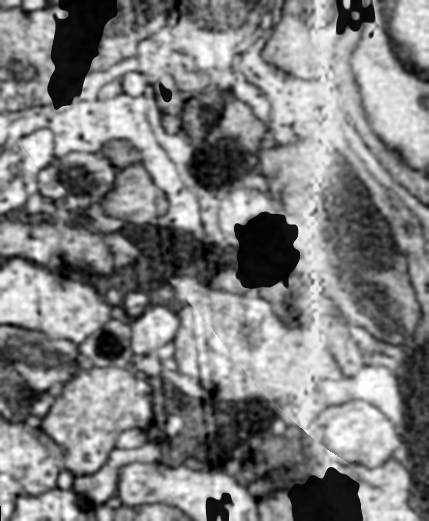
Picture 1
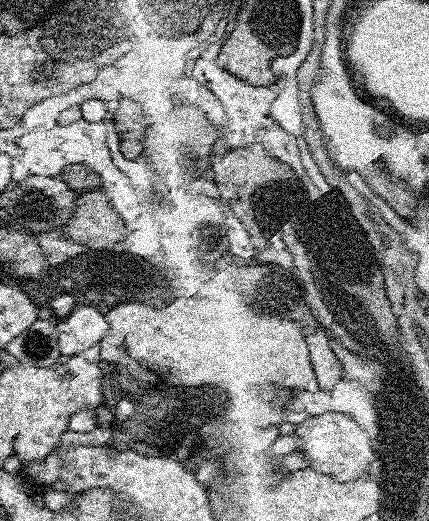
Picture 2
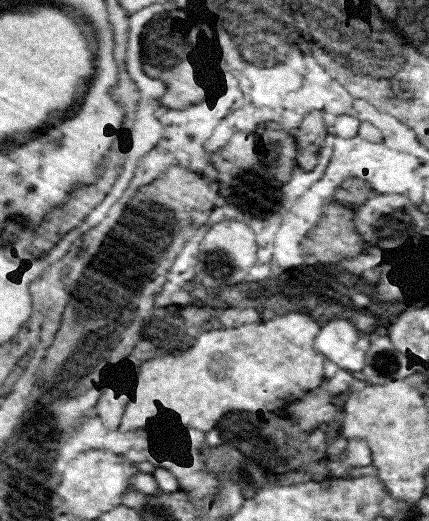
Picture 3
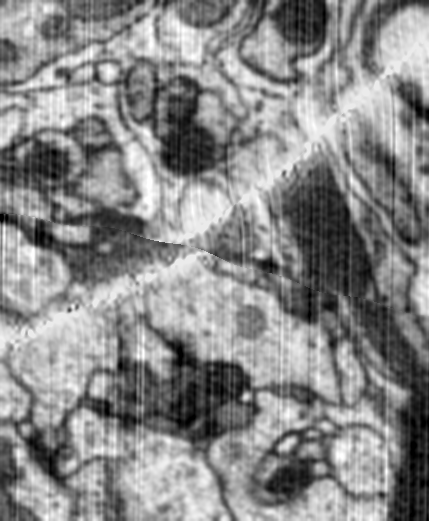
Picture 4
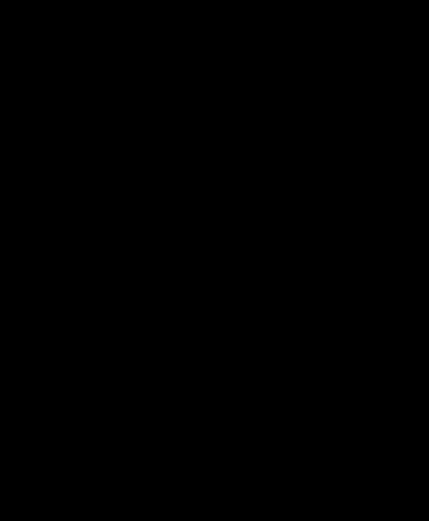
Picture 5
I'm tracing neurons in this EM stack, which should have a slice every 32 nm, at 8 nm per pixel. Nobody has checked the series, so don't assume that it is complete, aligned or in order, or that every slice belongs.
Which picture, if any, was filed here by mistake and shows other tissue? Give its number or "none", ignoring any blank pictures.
none

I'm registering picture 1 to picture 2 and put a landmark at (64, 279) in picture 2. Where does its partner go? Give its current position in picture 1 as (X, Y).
(136, 278)

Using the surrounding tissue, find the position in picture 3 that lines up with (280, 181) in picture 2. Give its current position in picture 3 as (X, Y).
(149, 203)

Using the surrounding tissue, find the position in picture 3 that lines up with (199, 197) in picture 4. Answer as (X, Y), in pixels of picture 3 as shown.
(237, 234)

